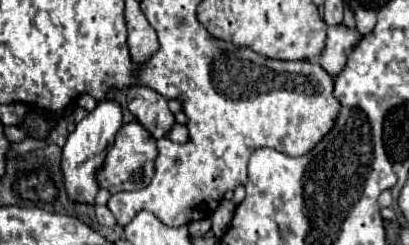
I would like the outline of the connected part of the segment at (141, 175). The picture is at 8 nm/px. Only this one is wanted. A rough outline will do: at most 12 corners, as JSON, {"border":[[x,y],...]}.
{"border":[[124,124],[108,150],[100,186],[110,194],[146,188],[156,138]]}

